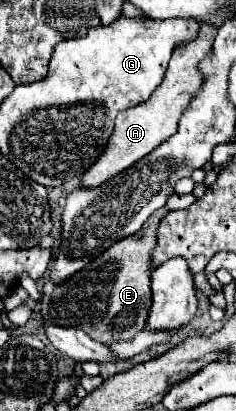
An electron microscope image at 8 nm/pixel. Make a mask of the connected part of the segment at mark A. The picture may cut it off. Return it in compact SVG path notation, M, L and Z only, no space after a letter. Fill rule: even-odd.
M201 25L199 39L195 39L193 43L181 45L173 51L173 57L169 61L165 77L163 77L161 85L153 91L153 95L147 101L143 101L141 105L137 105L133 109L125 109L117 115L115 129L111 133L109 143L107 143L105 151L101 153L101 157L83 173L81 187L95 189L95 187L107 183L111 177L119 175L121 171L125 171L127 167L137 163L137 159L149 155L149 151L153 151L157 145L161 145L161 141L169 139L169 135L173 135L177 131L181 111L189 105L189 99L197 93L197 87L201 85L199 61L205 59L205 55L209 55L209 47L213 45L215 33L217 33L217 27Z

